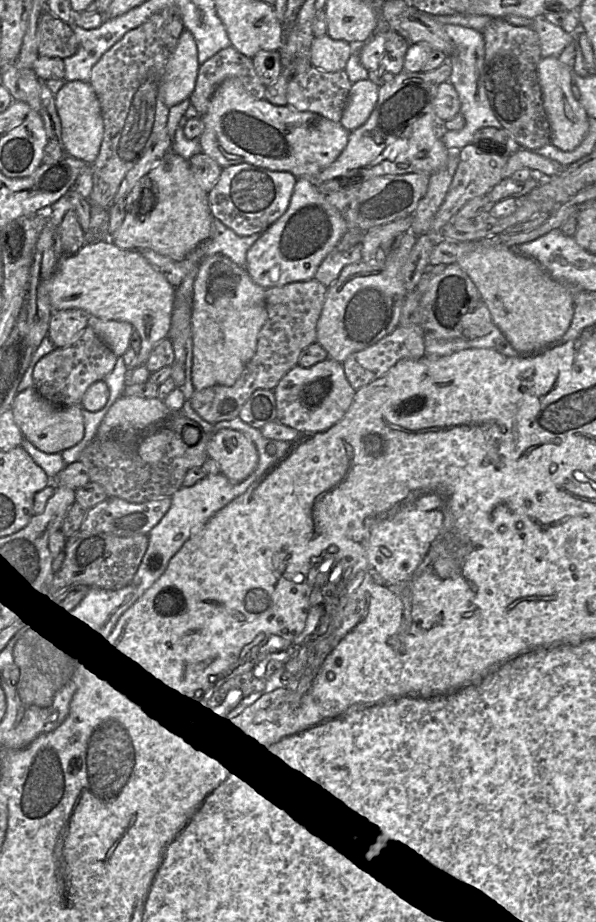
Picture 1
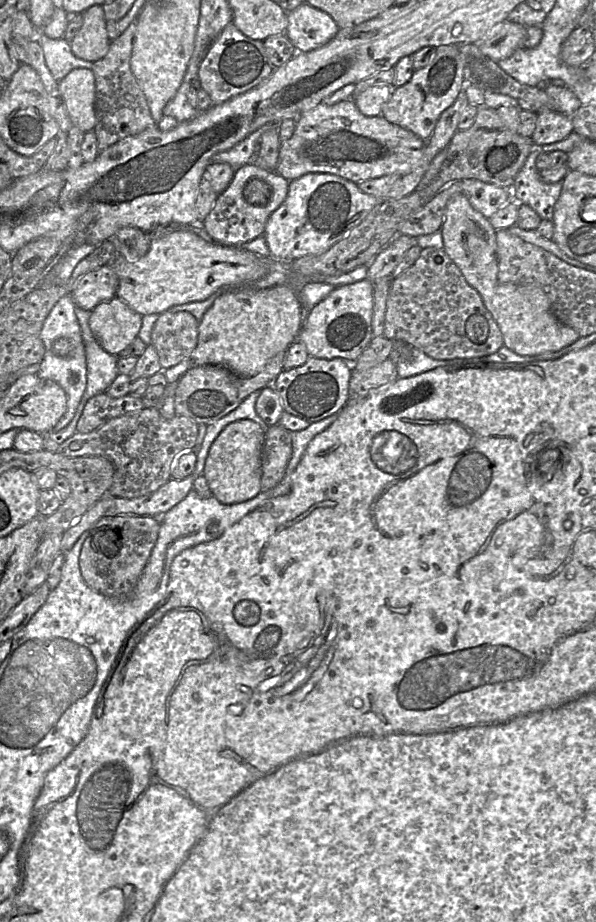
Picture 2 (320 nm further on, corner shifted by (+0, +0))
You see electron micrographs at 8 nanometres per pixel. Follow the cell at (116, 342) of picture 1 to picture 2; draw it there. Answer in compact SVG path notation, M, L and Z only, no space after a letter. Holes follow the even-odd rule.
M115 296L91 311L89 326L100 346L109 354L117 356L138 337L142 317Z

